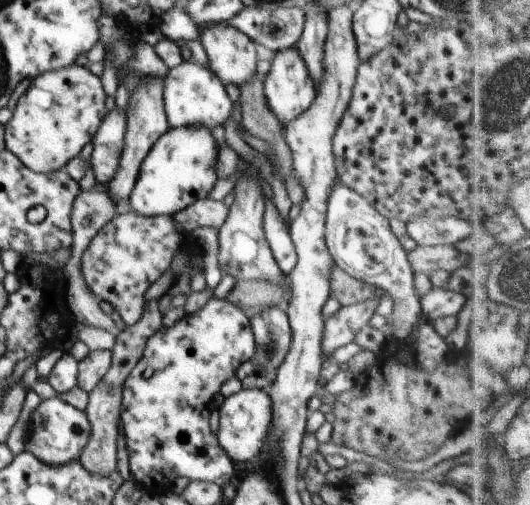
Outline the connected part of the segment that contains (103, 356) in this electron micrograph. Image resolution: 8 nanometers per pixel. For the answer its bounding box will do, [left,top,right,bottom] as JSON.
[77,350,111,393]

